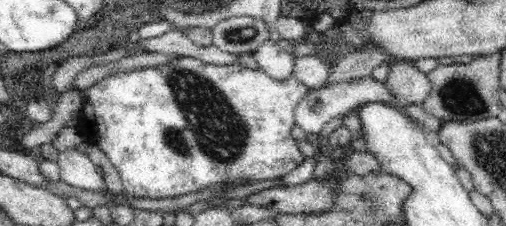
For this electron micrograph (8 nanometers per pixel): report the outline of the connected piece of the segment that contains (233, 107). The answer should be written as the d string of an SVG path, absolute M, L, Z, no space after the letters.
M177 55L173 60L169 60L169 62L159 66L147 66L147 68L137 68L137 70L129 70L129 72L117 72L117 74L107 75L101 80L100 84L90 86L85 90L83 93L84 100L77 119L81 122L79 130L83 132L84 139L89 140L91 144L101 149L107 155L117 173L119 173L127 196L151 198L152 200L175 198L190 192L199 192L199 190L209 188L209 186L241 183L242 181L256 183L259 180L279 179L299 167L304 162L304 158L299 153L291 131L296 124L294 119L295 107L307 90L308 88L293 76L287 76L285 80L279 82L271 78L259 67L249 69L236 62L225 66L207 64L199 58Z

